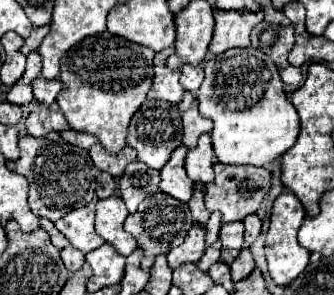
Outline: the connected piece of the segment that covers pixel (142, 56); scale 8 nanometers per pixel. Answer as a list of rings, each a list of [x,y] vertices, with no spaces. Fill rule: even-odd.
[[[109,31],[85,37],[73,45],[61,57],[59,79],[63,81],[63,91],[57,97],[71,129],[93,133],[111,155],[119,153],[125,147],[129,121],[151,89],[153,55],[153,49],[115,37]]]

